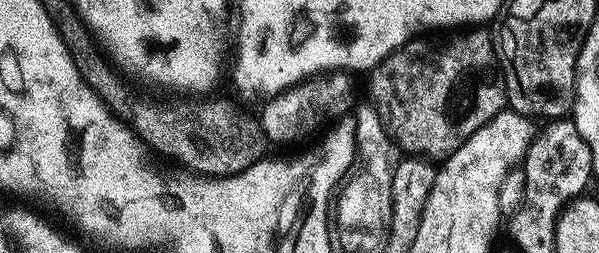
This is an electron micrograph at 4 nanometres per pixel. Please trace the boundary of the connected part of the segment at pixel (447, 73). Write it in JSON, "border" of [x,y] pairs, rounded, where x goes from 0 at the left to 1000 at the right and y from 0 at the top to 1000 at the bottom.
{"border":[[[770,119],[738,174],[710,158],[716,150],[681,158],[614,289],[614,391],[671,605],[741,636],[845,423],[833,206],[825,146],[803,123]]]}

